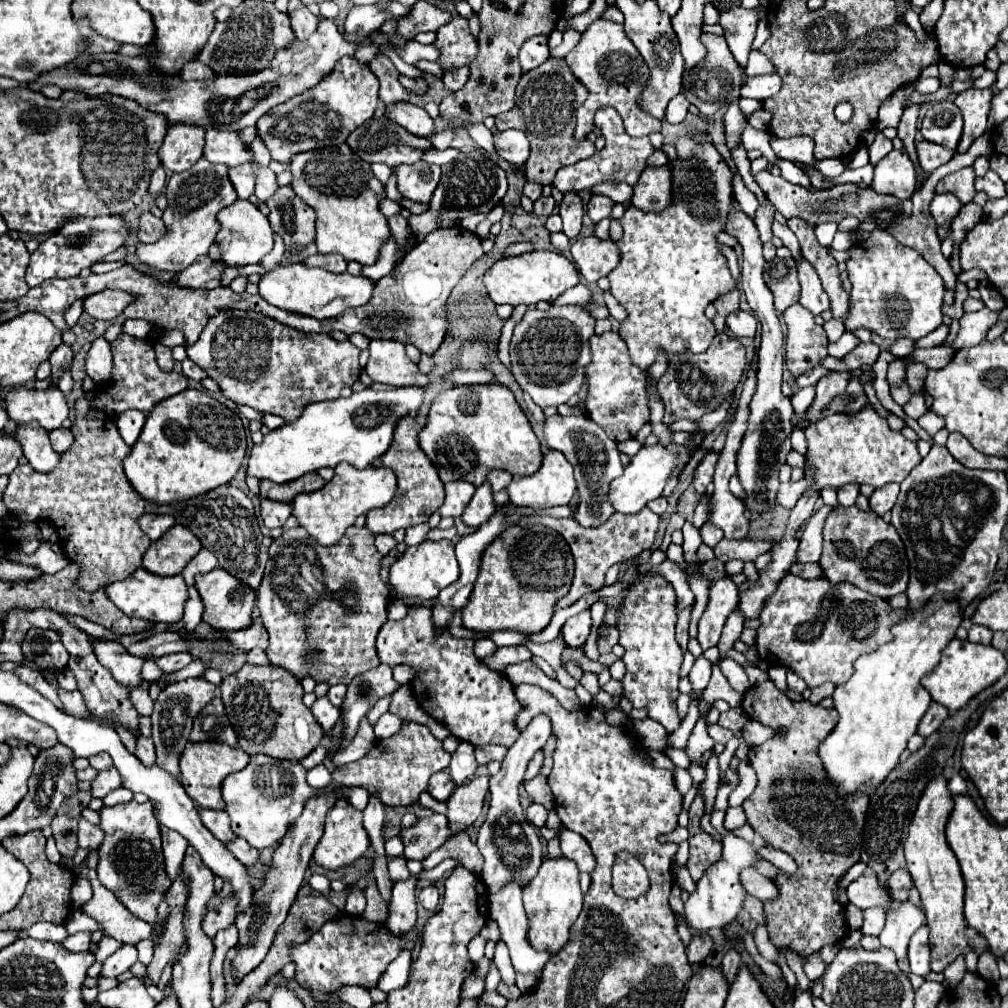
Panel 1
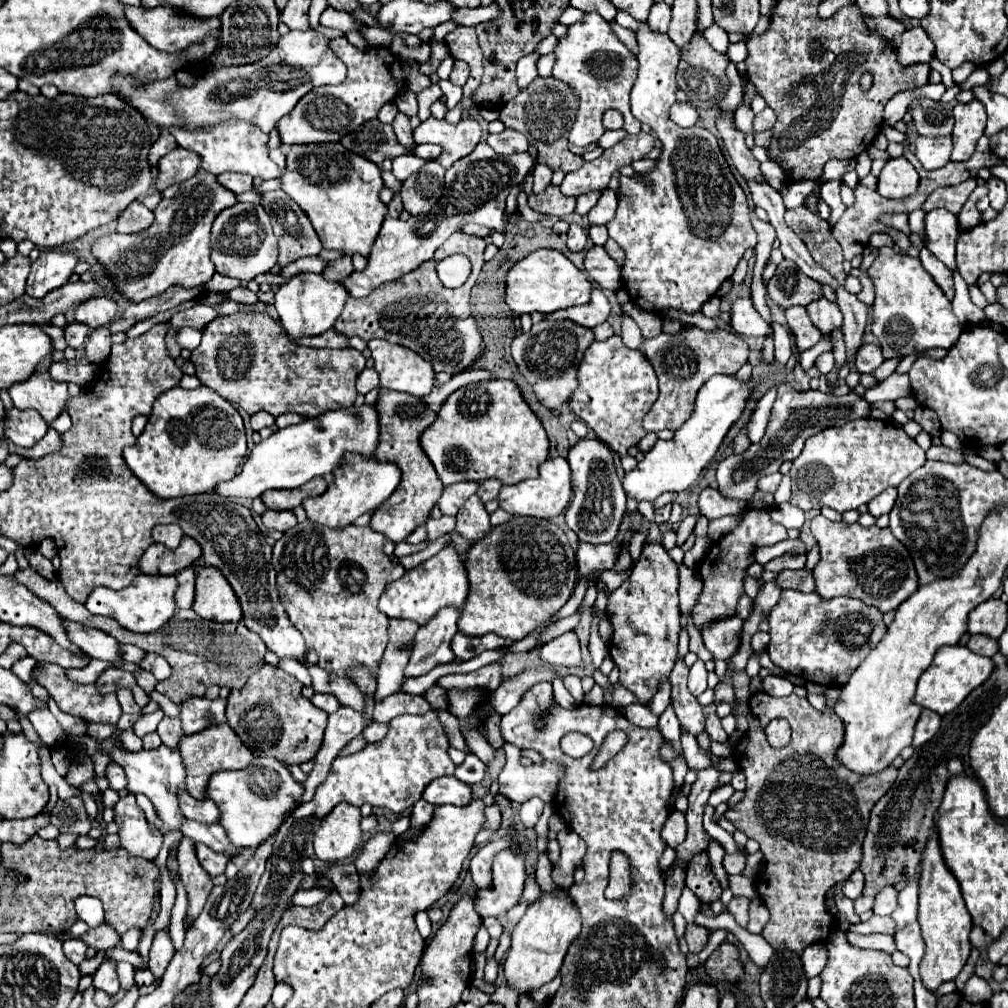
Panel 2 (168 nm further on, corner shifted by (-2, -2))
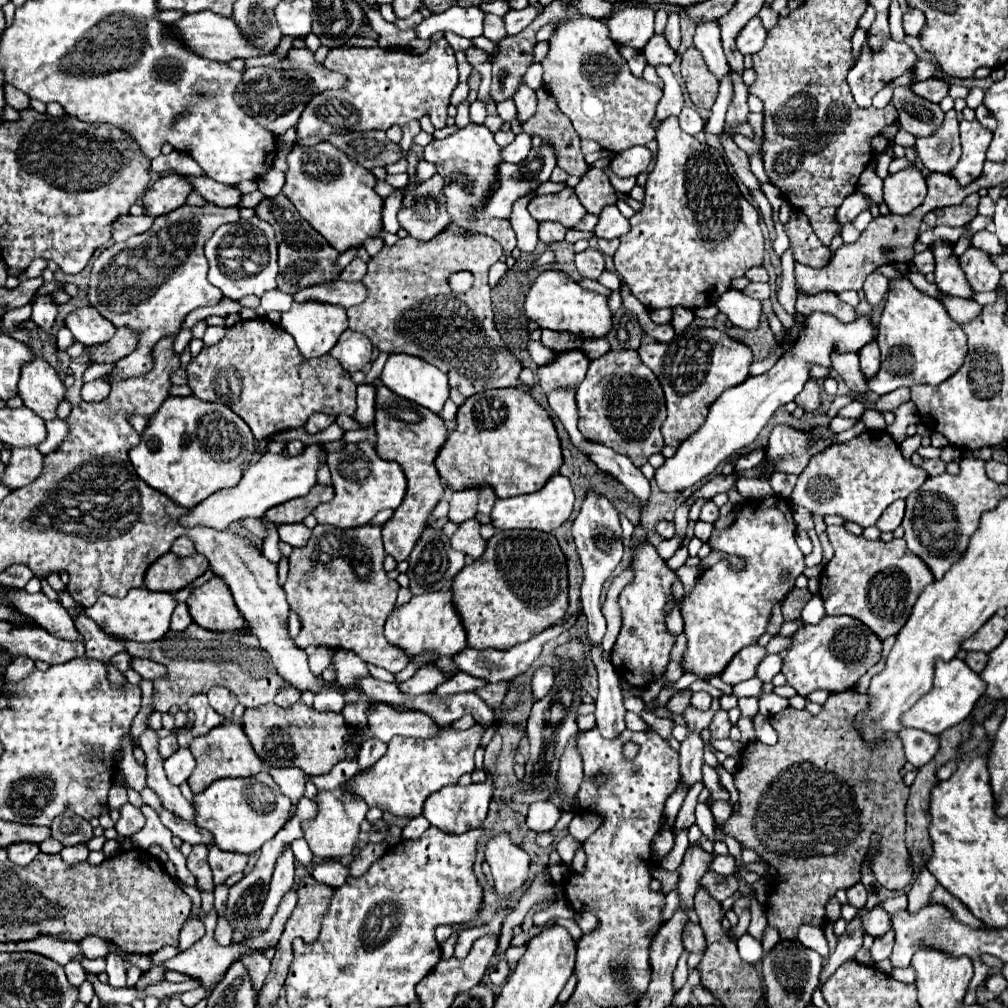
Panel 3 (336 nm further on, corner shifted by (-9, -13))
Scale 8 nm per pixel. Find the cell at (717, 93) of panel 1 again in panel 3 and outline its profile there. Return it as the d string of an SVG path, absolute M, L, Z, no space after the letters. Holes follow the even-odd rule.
M688 48L682 54L682 78L692 104L698 110L710 110L718 96L718 78L708 70L696 48Z

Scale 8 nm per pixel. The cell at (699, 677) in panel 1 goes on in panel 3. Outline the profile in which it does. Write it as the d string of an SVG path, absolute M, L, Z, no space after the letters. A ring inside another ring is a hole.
M694 692L690 702L692 702L692 706L696 706L696 708L700 708L700 710L706 710L706 708L710 708L712 696L710 696L708 692Z

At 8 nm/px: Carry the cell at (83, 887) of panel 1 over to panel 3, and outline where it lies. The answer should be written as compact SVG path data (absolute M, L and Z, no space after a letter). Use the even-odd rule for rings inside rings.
M108 954L106 956L106 974L108 974L108 984L114 988L126 988L126 966L124 960L118 954Z

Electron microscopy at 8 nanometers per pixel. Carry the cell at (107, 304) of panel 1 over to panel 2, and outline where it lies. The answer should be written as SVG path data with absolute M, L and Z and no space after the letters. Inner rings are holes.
M93 297L75 307L73 319L77 323L85 323L89 329L97 329L97 327L109 325L113 321L113 317L117 317L117 315L119 315L119 307L113 299Z

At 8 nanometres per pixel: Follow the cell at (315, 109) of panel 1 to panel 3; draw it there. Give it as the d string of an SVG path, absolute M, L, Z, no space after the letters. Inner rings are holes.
M442 38L432 42L428 52L416 56L406 50L374 48L332 48L324 60L328 70L340 70L348 76L344 90L322 92L312 98L296 124L298 140L322 138L332 134L350 134L366 130L388 130L392 124L408 124L430 114L434 128L446 126L446 106L458 84L458 66L452 46Z

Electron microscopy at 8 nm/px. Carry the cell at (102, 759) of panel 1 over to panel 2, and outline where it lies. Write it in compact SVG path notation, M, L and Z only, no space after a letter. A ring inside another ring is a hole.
M111 763L107 767L107 777L109 777L109 787L111 789L115 789L115 791L125 789L125 771L117 763Z

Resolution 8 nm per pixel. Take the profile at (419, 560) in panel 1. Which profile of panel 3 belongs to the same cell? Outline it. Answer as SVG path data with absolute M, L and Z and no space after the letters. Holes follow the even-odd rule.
M440 590L432 594L420 594L412 596L410 602L396 606L388 618L386 618L386 638L390 644L396 644L408 652L410 658L414 658L422 650L434 650L440 658L436 660L436 666L442 668L446 674L456 674L458 668L452 662L452 656L466 648L466 630L462 624L462 618L452 602L452 590Z

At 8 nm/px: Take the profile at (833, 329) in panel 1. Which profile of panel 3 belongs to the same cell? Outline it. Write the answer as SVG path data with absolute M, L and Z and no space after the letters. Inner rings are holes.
M872 272L868 276L868 280L864 282L864 294L866 294L868 304L878 306L884 300L886 292L888 292L888 278L878 274L878 272Z

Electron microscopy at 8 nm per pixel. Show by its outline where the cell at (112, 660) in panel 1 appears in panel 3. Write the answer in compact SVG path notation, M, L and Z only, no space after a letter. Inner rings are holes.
M22 590L20 596L16 596L16 608L20 608L20 612L32 618L38 626L52 632L52 636L68 642L84 642L84 636L76 630L62 604L50 600L44 592L28 594Z

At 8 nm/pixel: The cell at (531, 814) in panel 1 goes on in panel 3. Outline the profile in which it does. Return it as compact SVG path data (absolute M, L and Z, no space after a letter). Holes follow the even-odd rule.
M534 802L528 810L526 824L534 832L546 832L558 822L558 818L560 818L560 810L556 810L556 806L546 802Z

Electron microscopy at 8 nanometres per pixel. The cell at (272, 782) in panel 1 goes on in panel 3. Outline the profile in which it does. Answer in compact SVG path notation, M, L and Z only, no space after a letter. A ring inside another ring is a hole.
M258 772L252 778L222 778L208 790L194 796L196 824L214 834L216 846L226 852L254 854L288 820L292 802L284 796L270 774Z

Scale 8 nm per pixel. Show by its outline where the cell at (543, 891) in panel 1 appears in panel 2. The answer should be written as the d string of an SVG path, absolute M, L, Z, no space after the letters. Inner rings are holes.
M559 889L559 893L555 895L543 893L543 899L529 905L527 913L513 929L511 949L503 961L503 973L507 985L515 989L519 997L529 997L531 991L555 979L559 975L563 957L571 941L579 935L579 931L581 931L581 915L573 905L569 893L565 889Z

